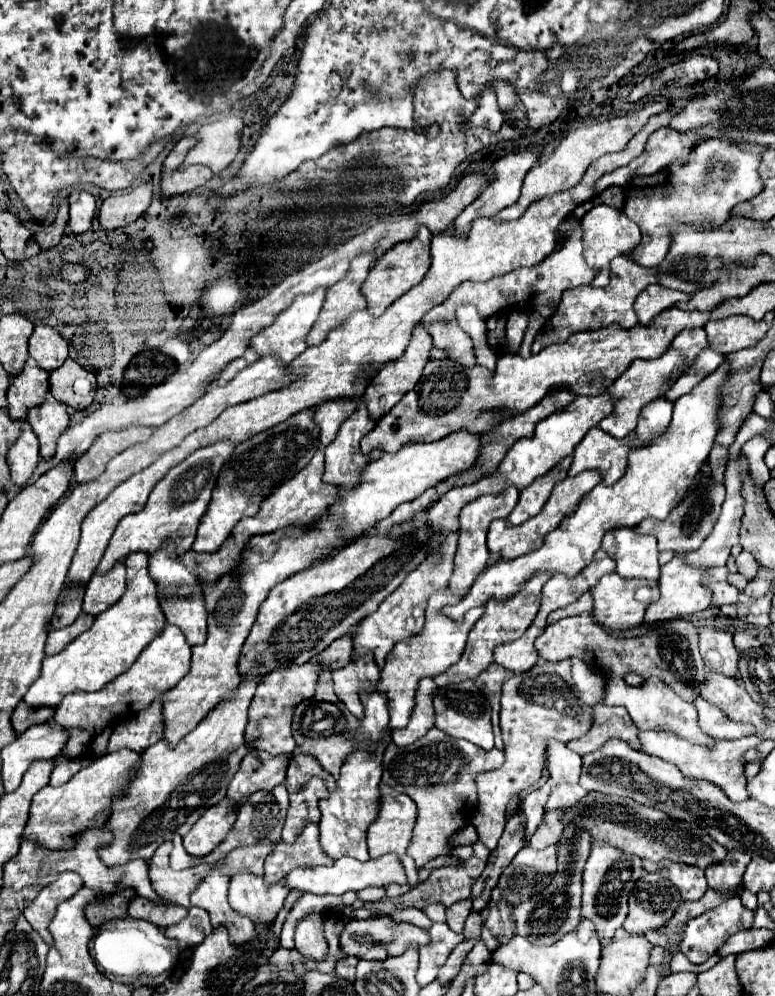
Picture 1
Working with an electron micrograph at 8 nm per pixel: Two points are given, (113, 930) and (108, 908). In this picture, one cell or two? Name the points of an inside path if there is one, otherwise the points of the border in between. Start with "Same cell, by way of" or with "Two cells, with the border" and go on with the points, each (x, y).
Two cells, with the border (98, 928), (100, 928), (102, 925), (104, 925), (104, 923), (107, 923), (108, 921), (113, 921), (116, 919), (125, 919), (129, 916)

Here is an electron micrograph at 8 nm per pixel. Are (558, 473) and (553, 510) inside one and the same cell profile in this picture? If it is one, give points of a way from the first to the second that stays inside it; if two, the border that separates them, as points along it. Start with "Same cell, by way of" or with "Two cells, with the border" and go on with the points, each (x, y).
Two cells, with the border (517, 526), (524, 523), (524, 521), (528, 521), (534, 515), (538, 515), (542, 507), (548, 502), (556, 483), (563, 481), (568, 476)

